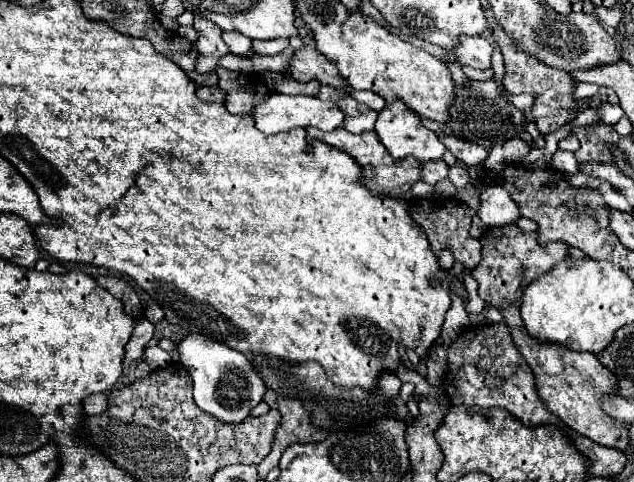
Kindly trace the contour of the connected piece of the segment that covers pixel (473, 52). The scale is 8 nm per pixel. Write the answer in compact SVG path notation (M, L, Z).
M461 35L459 43L451 49L451 53L455 53L457 63L463 67L469 65L473 69L489 69L493 47L485 37Z

